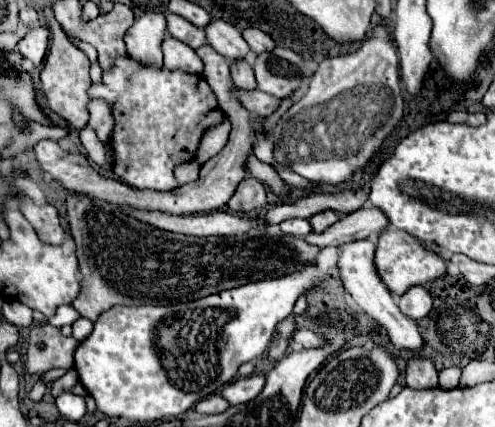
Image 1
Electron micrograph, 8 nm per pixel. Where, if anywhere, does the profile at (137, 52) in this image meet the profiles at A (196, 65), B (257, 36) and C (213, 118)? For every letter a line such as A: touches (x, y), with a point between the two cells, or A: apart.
A: touches (161, 48)
B: apart
C: touches (144, 63)

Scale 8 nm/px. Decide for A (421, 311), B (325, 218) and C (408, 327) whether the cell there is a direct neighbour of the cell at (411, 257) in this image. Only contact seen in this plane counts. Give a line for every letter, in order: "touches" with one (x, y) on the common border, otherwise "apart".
A: touches (410, 287)
B: apart
C: touches (379, 273)

